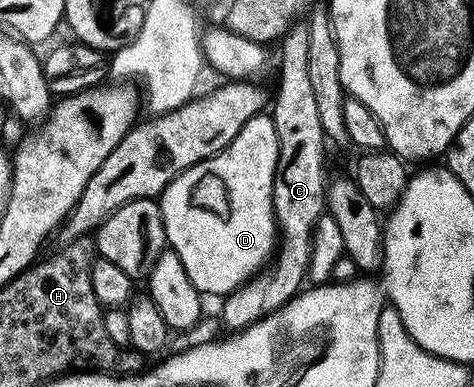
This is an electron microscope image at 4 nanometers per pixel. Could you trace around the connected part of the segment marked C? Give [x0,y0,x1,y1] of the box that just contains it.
[223,18,328,333]

